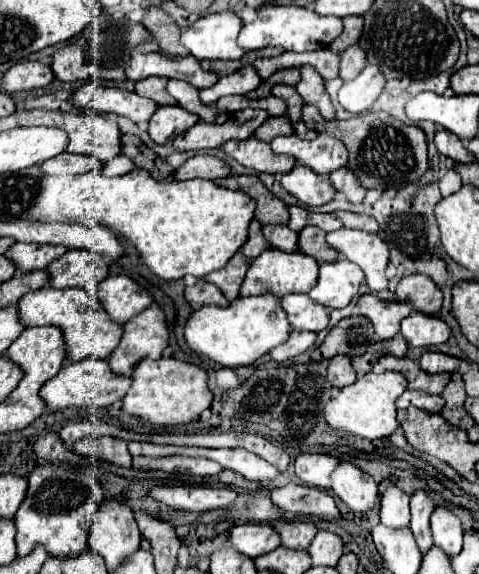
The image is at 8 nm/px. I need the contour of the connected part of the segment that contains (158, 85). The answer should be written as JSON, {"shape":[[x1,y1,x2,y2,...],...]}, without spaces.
{"shape":[[148,77,148,79,138,81,134,91,138,95,142,95,142,97,148,97,148,99,156,101,158,107,162,107,162,105,176,105,176,99,172,99,166,93,166,83,168,83,168,79,164,79,164,77]]}

